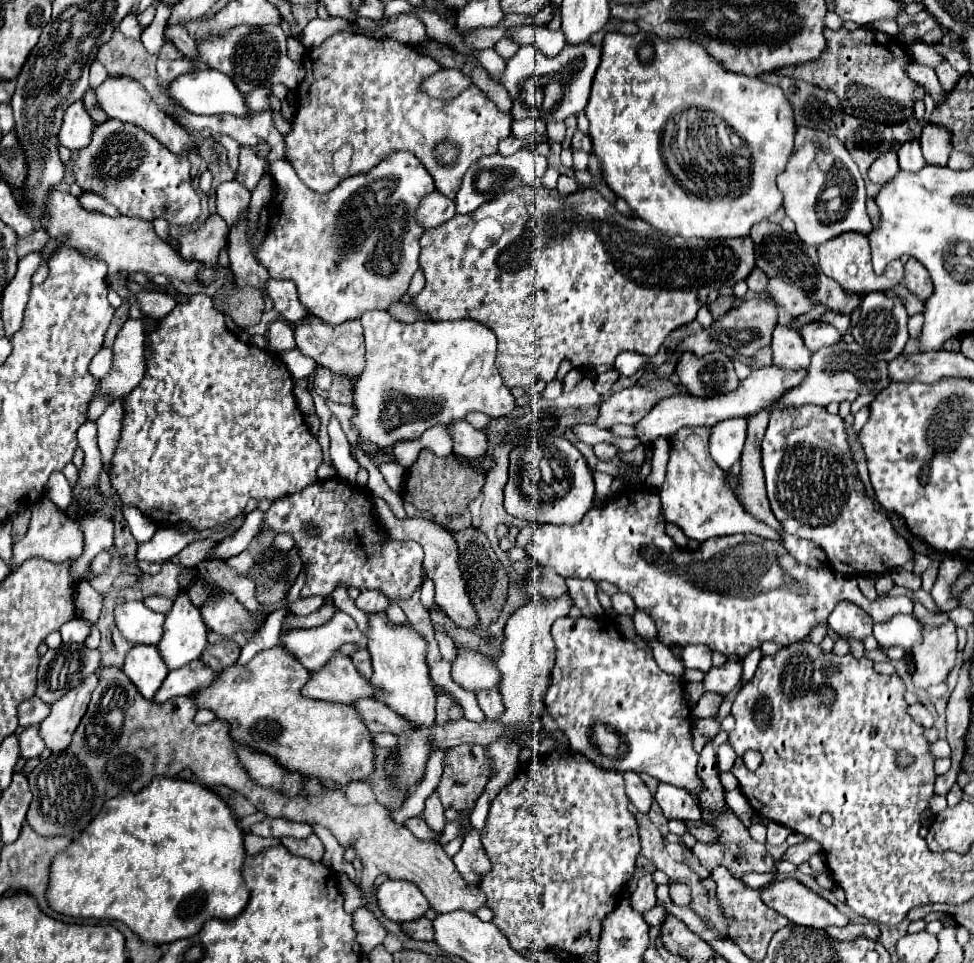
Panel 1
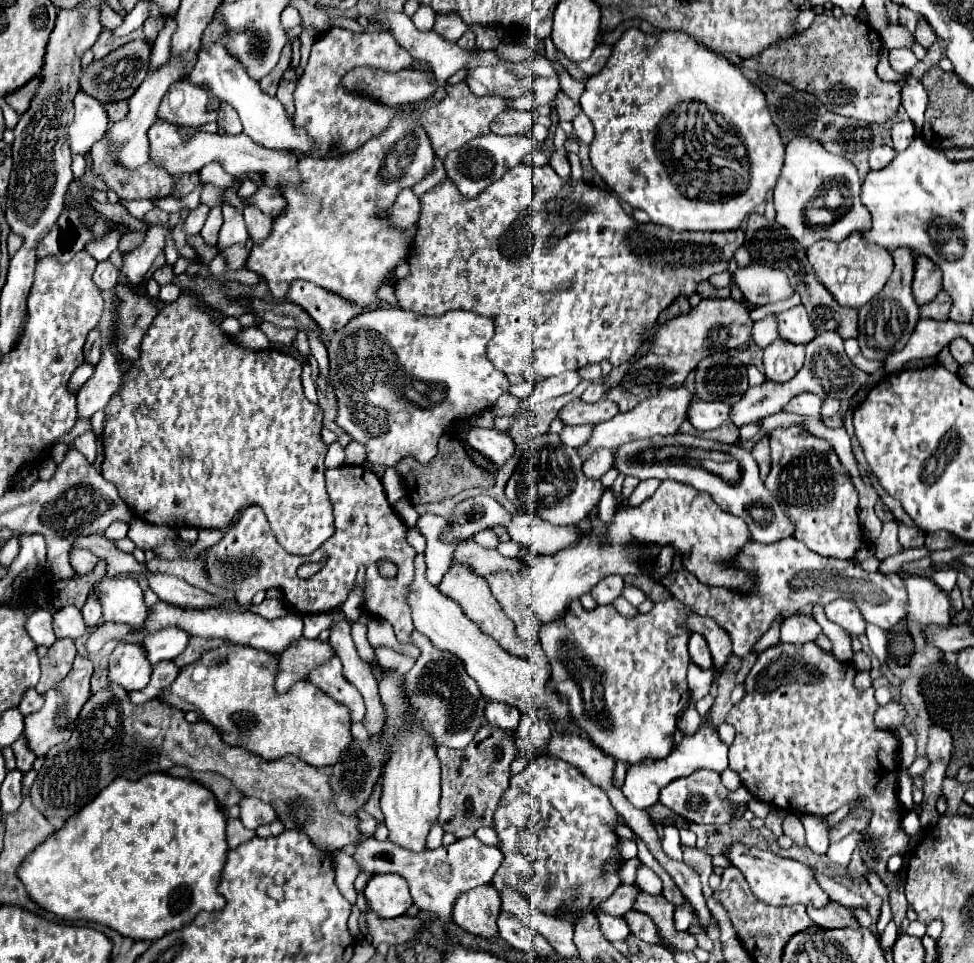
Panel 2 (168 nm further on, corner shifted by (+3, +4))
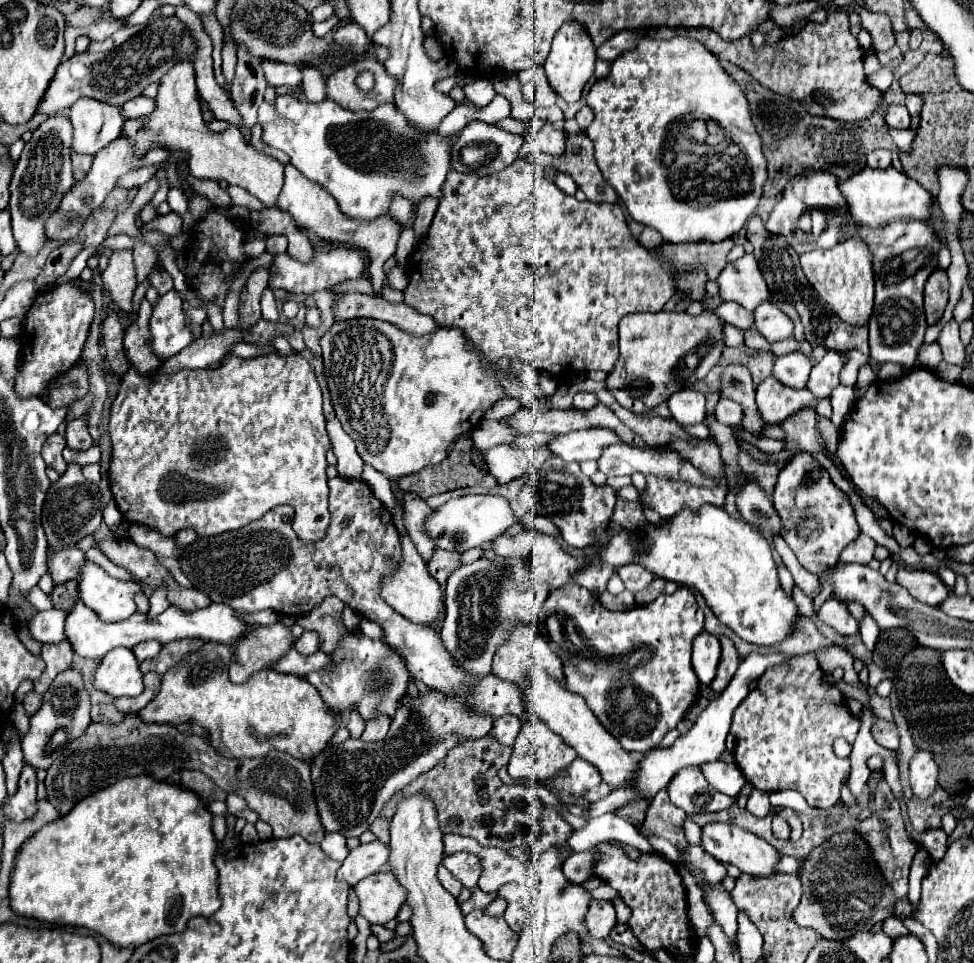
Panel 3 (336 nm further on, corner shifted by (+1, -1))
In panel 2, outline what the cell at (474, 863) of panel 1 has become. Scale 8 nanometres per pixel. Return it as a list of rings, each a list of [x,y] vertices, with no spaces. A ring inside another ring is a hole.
[[[372,836],[356,846],[354,860],[356,860],[360,872],[368,872],[368,874],[396,872],[396,874],[404,876],[406,882],[410,884],[410,894],[414,898],[414,904],[420,910],[432,912],[440,920],[448,922],[448,920],[452,920],[450,912],[452,912],[456,897],[466,890],[491,883],[492,876],[496,874],[496,870],[500,868],[504,858],[498,848],[482,844],[476,836],[460,838],[450,846],[442,846],[438,850],[424,850],[424,852],[408,852],[390,840],[376,840]]]

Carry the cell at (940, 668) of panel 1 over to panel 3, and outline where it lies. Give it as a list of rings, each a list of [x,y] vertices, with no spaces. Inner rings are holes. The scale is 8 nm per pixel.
[[[900,569],[896,581],[902,587],[906,587],[914,599],[930,607],[940,607],[940,603],[950,593],[950,589],[940,581],[936,573],[924,571],[924,569]]]

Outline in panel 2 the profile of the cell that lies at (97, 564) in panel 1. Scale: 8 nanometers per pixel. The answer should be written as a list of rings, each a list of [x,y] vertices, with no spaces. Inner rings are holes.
[[[72,548],[70,550],[70,566],[76,574],[88,574],[98,562],[98,556],[94,556],[90,550],[84,548]]]

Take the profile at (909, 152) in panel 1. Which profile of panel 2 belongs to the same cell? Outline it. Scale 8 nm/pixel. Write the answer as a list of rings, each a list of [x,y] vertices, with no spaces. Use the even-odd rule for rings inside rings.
[[[910,120],[896,122],[892,126],[892,140],[894,140],[894,150],[896,152],[906,150],[908,144],[914,140],[914,124]]]

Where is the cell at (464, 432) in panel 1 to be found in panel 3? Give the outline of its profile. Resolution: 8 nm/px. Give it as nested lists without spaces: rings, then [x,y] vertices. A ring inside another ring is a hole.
[[[500,443],[484,451],[484,461],[498,483],[508,483],[528,471],[528,457],[524,449],[510,443]]]

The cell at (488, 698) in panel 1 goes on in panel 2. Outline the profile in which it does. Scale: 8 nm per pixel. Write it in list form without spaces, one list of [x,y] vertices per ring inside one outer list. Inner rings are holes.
[[[488,702],[486,704],[486,722],[498,726],[502,730],[516,730],[520,722],[520,712],[512,706],[504,706],[502,702]]]

